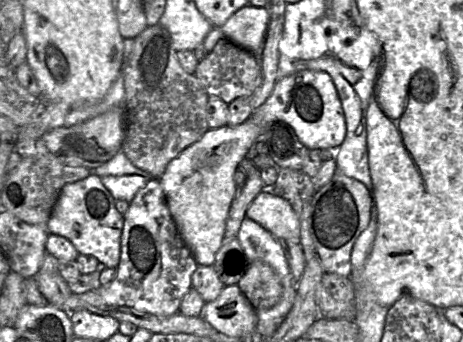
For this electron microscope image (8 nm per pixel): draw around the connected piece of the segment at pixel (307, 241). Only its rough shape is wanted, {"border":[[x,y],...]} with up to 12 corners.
{"border":[[278,168],[274,194],[300,222],[306,262],[318,258],[308,227],[315,187],[302,171]]}

